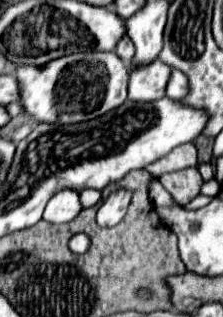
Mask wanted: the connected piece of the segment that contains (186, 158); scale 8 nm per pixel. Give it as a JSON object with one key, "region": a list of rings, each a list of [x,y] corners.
{"region":[[[186,143],[186,145],[180,145],[178,149],[174,149],[172,153],[168,153],[166,157],[154,161],[154,165],[148,165],[146,169],[150,169],[150,173],[160,177],[164,173],[180,171],[180,169],[196,167],[196,165],[198,165],[198,161],[196,161],[196,147],[194,147],[194,143]]]}

